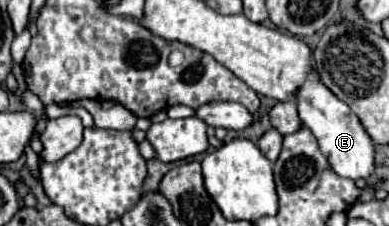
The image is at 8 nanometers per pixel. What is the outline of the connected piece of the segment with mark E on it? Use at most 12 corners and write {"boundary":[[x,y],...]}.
{"boundary":[[317,72],[295,92],[341,178],[373,174],[373,142]]}

